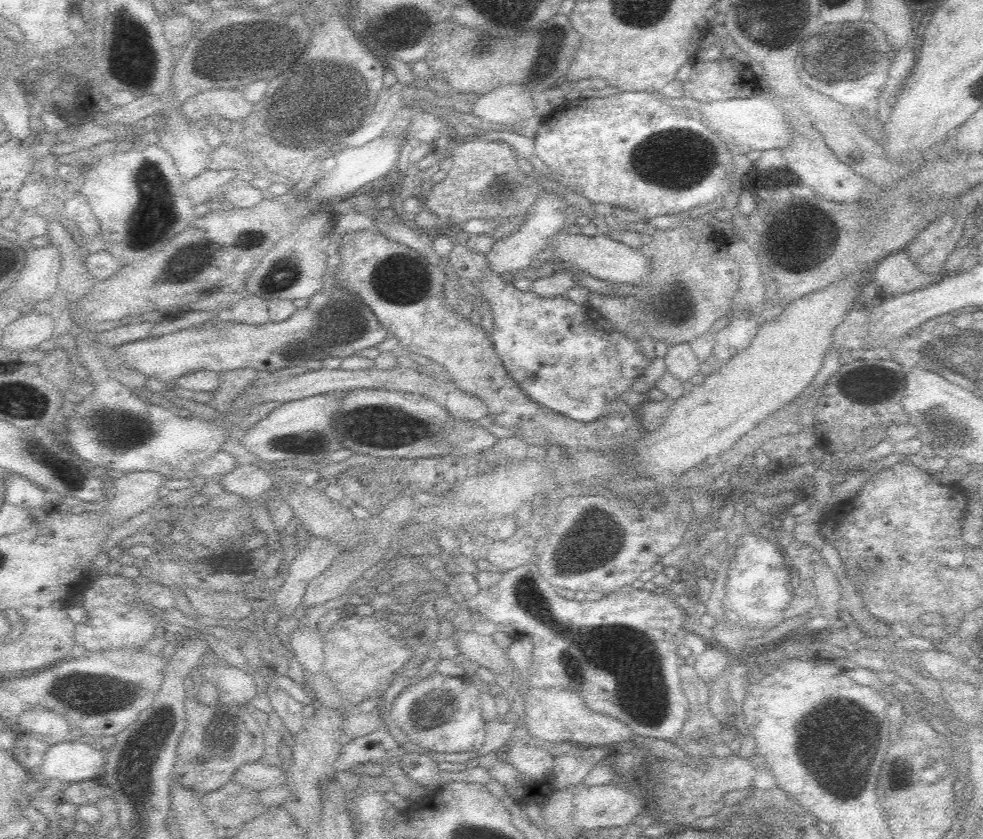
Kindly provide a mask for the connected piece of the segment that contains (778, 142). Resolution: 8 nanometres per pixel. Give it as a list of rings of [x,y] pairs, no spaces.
[[[754,96],[754,98],[740,98],[740,100],[732,98],[732,100],[706,102],[702,106],[702,116],[704,116],[706,124],[710,124],[710,128],[720,134],[720,140],[724,144],[728,144],[730,152],[746,154],[752,150],[784,148],[790,140],[790,134],[788,134],[790,128],[786,124],[784,112],[766,98]]]

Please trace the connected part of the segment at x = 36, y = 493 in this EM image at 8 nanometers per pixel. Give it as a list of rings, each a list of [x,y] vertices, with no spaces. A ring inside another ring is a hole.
[[[8,473],[4,478],[4,494],[6,502],[12,505],[24,505],[37,513],[38,517],[47,509],[44,489],[19,474]]]

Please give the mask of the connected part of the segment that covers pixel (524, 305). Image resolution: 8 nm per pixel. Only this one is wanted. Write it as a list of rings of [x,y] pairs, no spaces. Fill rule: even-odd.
[[[456,242],[450,254],[443,260],[443,264],[446,266],[451,276],[455,279],[461,279],[462,287],[466,286],[468,289],[471,289],[477,293],[477,295],[480,295],[481,300],[488,301],[488,304],[492,306],[492,314],[494,314],[494,332],[492,332],[492,340],[494,340],[494,346],[496,346],[498,356],[502,358],[506,370],[512,374],[512,378],[516,378],[516,382],[524,388],[524,392],[528,394],[528,397],[544,405],[545,408],[552,409],[557,413],[563,414],[565,417],[577,421],[590,422],[591,420],[597,419],[601,414],[604,414],[604,411],[607,409],[608,401],[614,401],[615,398],[620,397],[623,392],[631,391],[630,388],[636,378],[641,376],[646,368],[649,368],[649,361],[642,353],[640,345],[638,345],[638,338],[636,338],[638,334],[633,332],[626,325],[616,326],[608,322],[606,318],[602,318],[596,310],[594,310],[594,316],[592,316],[592,314],[590,314],[590,306],[578,306],[578,304],[572,302],[572,298],[568,298],[567,296],[543,297],[535,294],[531,289],[528,290],[528,292],[521,292],[508,280],[508,276],[503,277],[501,274],[497,274],[490,269],[490,263],[488,263],[486,253],[472,251],[472,249],[464,243]]]

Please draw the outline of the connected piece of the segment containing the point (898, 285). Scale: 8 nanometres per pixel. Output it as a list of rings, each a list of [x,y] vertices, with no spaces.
[[[902,249],[881,258],[872,268],[874,278],[871,282],[878,288],[877,299],[902,293],[914,292],[924,288],[928,282],[932,284],[935,278],[928,276],[916,265],[910,257],[908,249]]]

